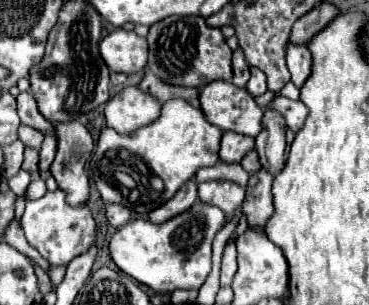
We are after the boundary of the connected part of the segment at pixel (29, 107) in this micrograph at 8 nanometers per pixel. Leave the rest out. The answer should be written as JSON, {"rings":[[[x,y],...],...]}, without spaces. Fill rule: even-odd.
{"rings":[[[19,94],[19,96],[17,96],[17,112],[19,112],[19,118],[21,118],[21,122],[23,122],[25,126],[31,126],[31,128],[35,128],[35,130],[39,130],[39,132],[43,132],[43,134],[53,132],[51,122],[47,122],[47,120],[39,114],[37,104],[35,104],[35,100],[33,100],[31,94]]]}

